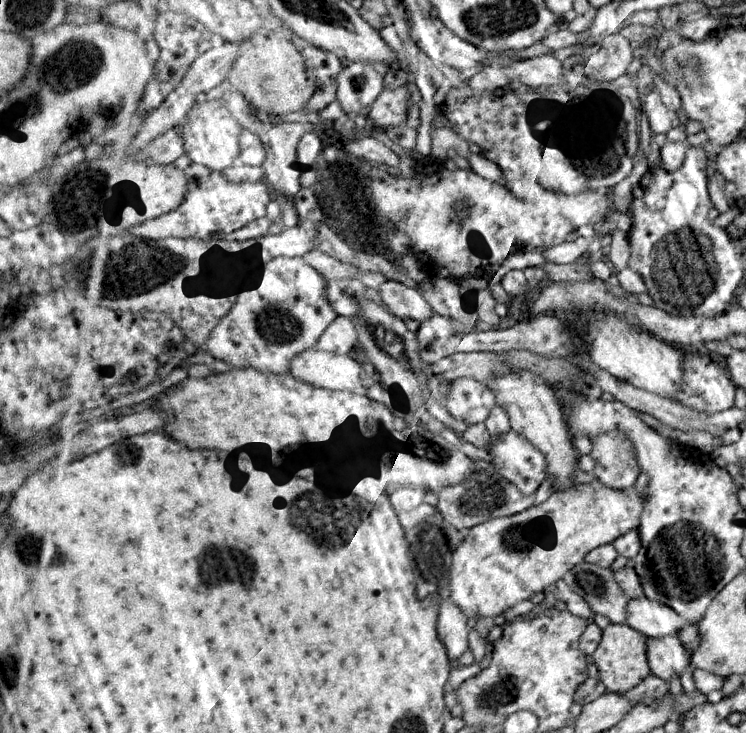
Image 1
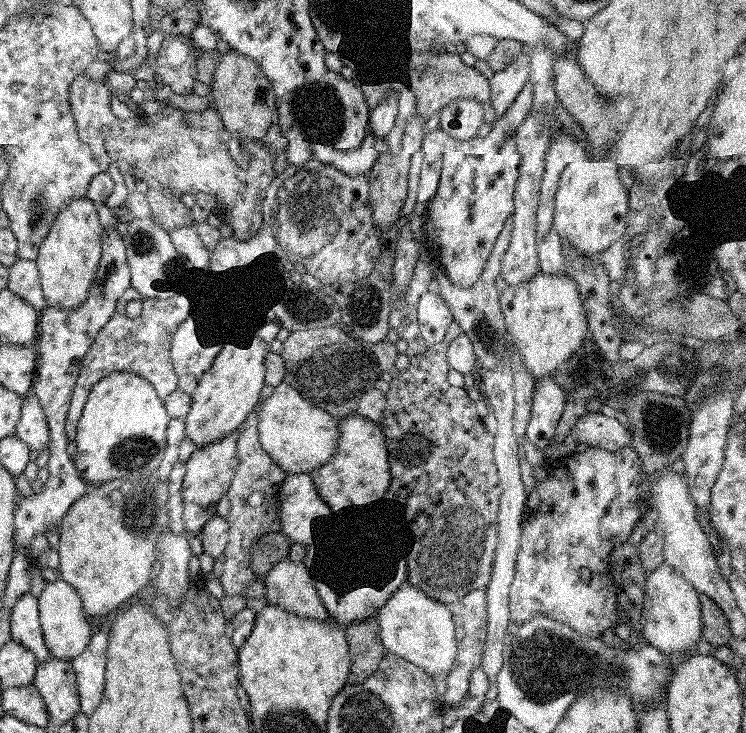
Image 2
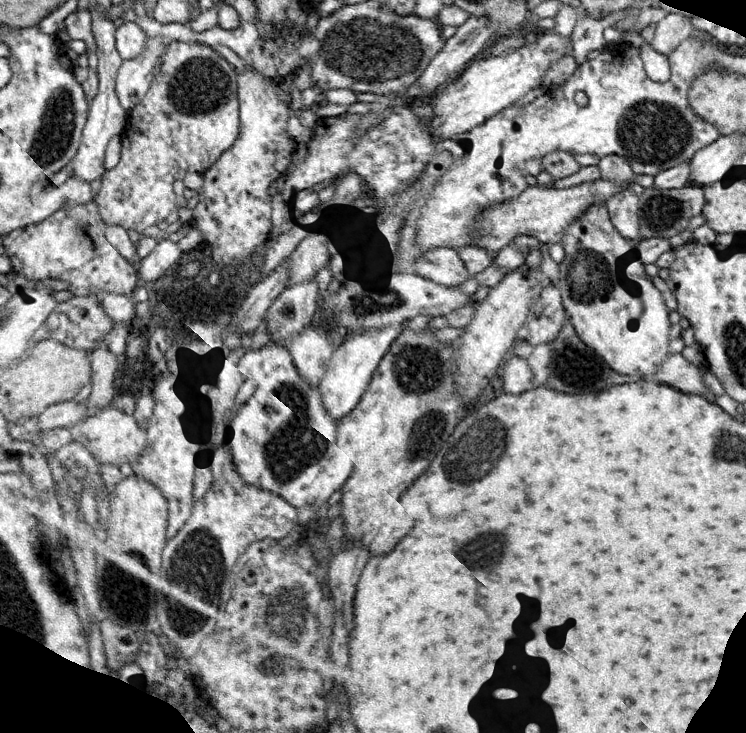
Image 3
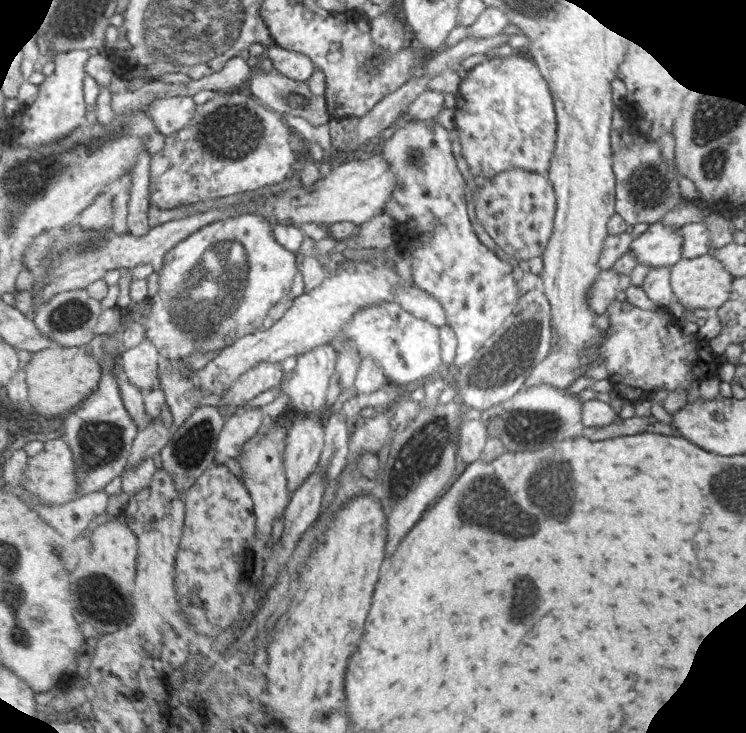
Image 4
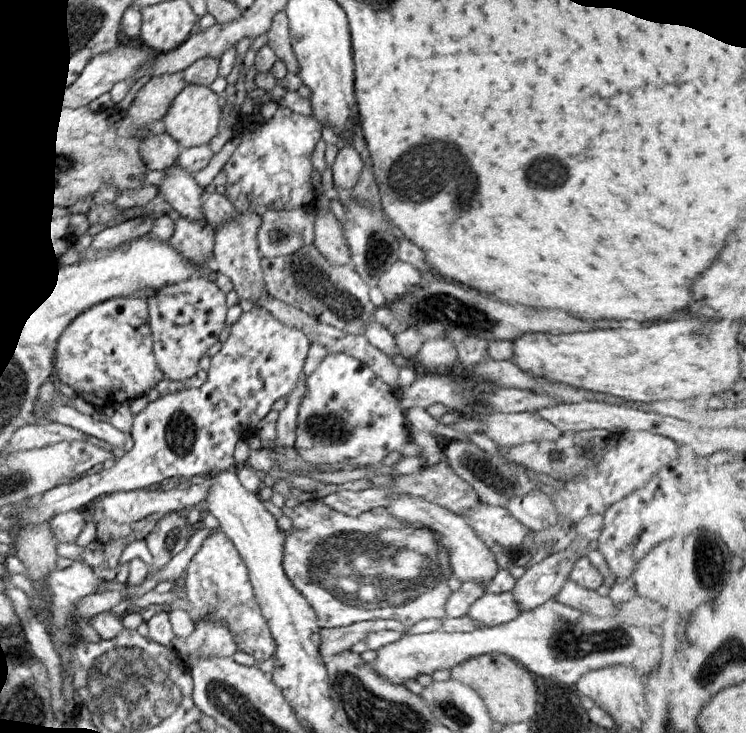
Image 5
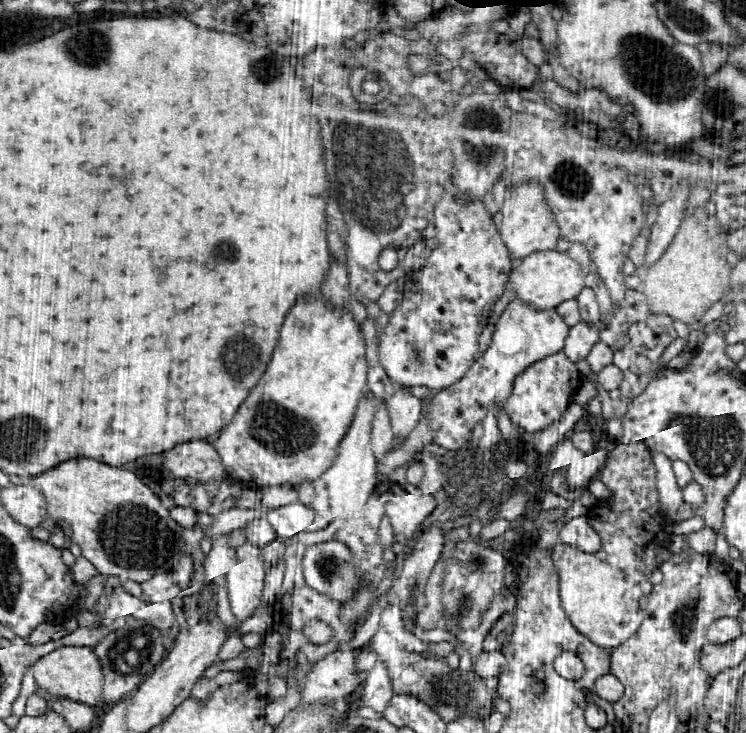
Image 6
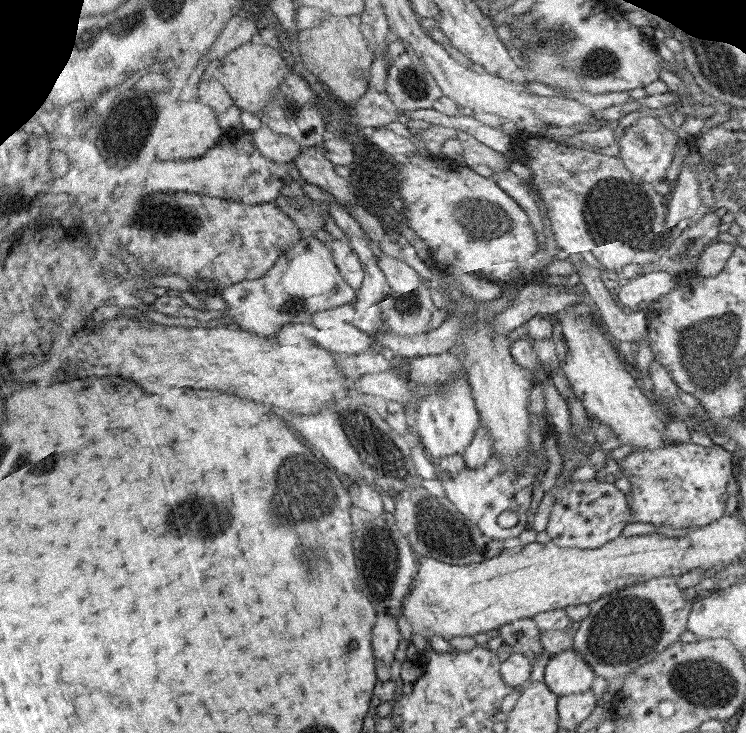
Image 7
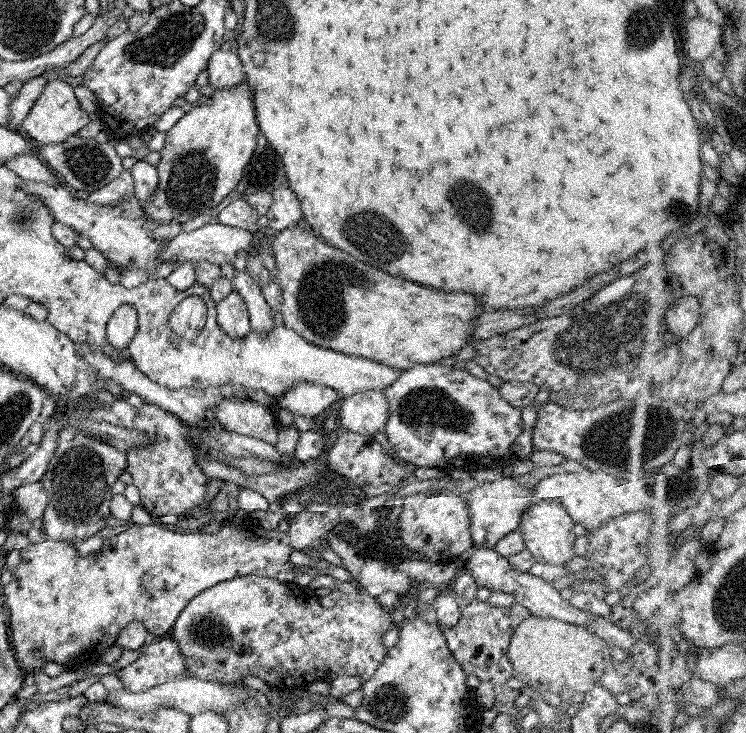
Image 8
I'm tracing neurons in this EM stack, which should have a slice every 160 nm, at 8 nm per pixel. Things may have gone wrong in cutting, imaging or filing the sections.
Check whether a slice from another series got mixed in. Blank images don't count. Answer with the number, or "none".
2

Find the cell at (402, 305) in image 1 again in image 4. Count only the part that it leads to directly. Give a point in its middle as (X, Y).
(261, 377)

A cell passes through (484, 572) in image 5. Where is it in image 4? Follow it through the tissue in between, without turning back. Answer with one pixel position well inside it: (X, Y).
(311, 319)

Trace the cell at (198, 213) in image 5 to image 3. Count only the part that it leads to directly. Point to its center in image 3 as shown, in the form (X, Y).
(712, 164)

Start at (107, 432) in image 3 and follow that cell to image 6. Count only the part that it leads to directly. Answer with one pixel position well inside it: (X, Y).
(544, 280)

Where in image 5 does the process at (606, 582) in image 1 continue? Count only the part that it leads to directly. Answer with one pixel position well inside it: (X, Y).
(235, 249)

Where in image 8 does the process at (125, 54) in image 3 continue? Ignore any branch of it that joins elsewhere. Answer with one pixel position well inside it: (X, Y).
(210, 728)

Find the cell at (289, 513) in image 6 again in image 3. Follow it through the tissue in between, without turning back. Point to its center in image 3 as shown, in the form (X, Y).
(442, 266)

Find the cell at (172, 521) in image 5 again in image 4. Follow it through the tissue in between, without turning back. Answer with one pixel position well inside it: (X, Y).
(282, 95)

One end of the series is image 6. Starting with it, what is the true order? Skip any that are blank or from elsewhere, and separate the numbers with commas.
6, 8, 3, 1, 7, 4, 5

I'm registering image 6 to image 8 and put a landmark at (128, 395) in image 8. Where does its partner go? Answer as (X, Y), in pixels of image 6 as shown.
(377, 632)

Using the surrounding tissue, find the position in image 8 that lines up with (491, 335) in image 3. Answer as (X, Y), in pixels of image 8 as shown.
(272, 254)

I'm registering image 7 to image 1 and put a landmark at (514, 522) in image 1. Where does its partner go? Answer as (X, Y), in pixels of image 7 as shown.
(468, 572)

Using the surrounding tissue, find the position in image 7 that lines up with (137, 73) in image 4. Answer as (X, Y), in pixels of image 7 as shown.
(676, 134)

